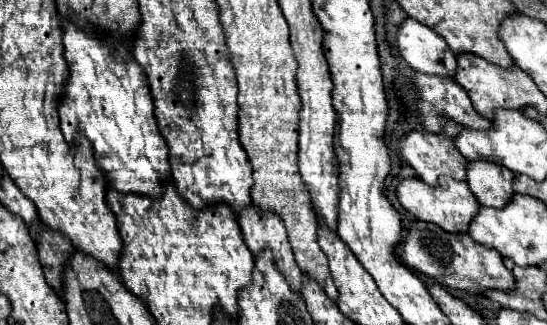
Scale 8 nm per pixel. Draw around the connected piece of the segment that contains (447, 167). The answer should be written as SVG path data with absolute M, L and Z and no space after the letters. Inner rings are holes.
M444 119L444 127L440 133L428 133L428 131L410 131L400 137L400 153L406 159L406 163L418 173L422 181L428 185L436 185L438 177L452 177L452 179L466 179L466 163L464 157L460 157L460 151L454 147L454 137L460 133L460 125L452 119Z

